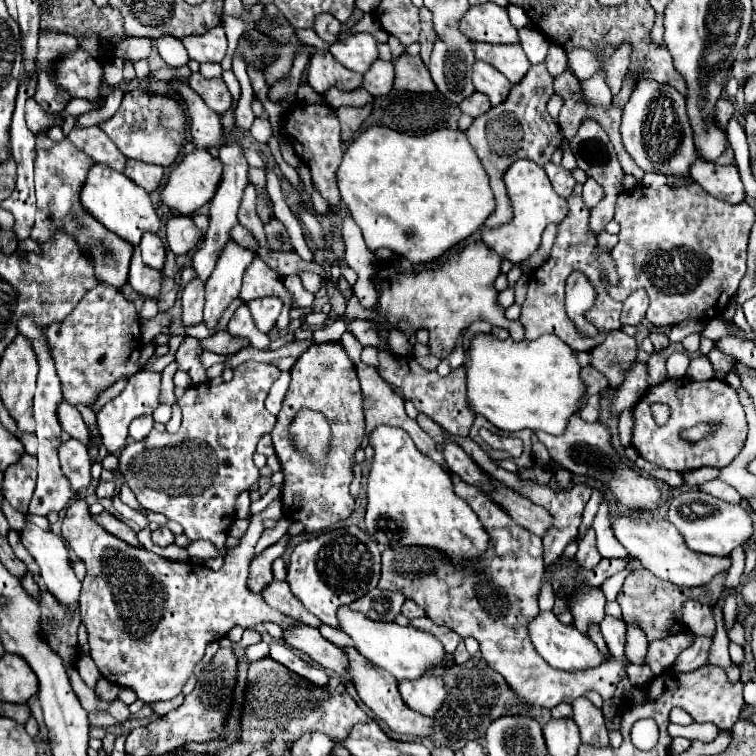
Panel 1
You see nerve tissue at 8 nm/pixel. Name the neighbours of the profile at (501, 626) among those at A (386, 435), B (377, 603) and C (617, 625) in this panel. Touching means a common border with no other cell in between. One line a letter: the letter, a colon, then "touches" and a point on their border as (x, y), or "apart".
A: touches (439, 550)
B: touches (393, 590)
C: touches (617, 658)

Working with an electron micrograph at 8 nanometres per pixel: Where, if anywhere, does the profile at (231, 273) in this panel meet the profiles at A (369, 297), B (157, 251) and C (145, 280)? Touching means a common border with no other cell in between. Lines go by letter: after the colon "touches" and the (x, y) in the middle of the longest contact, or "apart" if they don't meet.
A: apart
B: apart
C: apart

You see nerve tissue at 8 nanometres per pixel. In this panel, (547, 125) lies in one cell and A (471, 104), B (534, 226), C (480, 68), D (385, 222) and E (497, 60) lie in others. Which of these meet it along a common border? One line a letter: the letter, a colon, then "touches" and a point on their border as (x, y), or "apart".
A: touches (484, 113)
B: touches (507, 192)
C: touches (505, 98)
D: touches (486, 174)
E: touches (524, 75)

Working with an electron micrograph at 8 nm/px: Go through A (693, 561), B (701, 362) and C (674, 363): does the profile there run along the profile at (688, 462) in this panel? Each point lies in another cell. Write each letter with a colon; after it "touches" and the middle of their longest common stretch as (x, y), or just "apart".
A: apart
B: touches (698, 380)
C: touches (676, 379)

